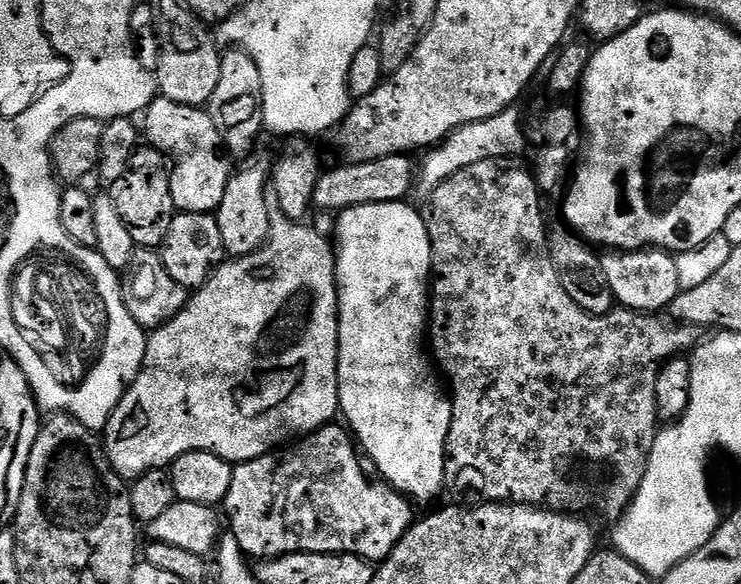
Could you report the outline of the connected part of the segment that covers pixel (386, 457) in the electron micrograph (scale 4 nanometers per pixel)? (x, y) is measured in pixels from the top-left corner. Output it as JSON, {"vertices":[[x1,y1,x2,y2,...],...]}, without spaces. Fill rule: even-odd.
{"vertices":[[401,202,398,204,367,204,366,206,354,206,353,208,347,208,345,212,339,213,335,217,336,220,336,236,340,241,335,241,334,251,336,253,336,307,340,309,340,321,338,322,338,334,340,335,340,349,338,350,338,382,340,383,340,412,342,416,345,416,347,427,350,429,351,435,354,437,355,443,366,454,374,460,379,475,383,477,387,483,391,484,393,488,398,492,404,493,405,496,411,498,413,501,419,502,419,500,432,500,440,492,440,487,446,484,444,478,444,447,446,446,446,438,448,437,448,431,450,430,450,422,452,421,452,402,447,395,444,396,436,389,436,384,432,381,430,373,424,369,424,360,420,357,420,347,425,347,426,344,426,329,430,324,430,277,432,275,432,247,430,246,430,238,428,237,428,231,424,225,424,216,421,213,416,213,411,208,411,203]]}

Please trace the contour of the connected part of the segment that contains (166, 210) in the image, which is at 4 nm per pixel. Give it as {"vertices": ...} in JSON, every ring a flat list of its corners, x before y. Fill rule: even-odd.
{"vertices":[[137,147,130,158,130,166,126,166,126,174,122,174,122,178,114,185,118,214,122,214,122,222,130,226,130,238,134,238,140,248,159,249,170,230,170,222,176,217,178,209,170,194,169,164,168,157,157,148]]}

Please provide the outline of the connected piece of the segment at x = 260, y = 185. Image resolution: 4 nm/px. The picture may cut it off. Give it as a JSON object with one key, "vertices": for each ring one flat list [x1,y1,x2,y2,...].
{"vertices":[[254,150,246,159,239,161,238,167,233,171,230,182,226,186,226,194,222,194,222,202,217,206,214,213,218,222,218,230,222,234,222,246,225,253,232,258,254,254,268,241,270,234,270,214,266,202,266,190,270,187,274,156,268,152,260,151]]}

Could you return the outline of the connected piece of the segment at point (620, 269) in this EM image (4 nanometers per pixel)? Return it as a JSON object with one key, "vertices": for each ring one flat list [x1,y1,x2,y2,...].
{"vertices":[[645,248,635,252,613,251,605,256,608,257,603,257,600,265,606,274,606,282,610,282,613,301,619,307,629,308,631,312,660,314,682,290,676,256,663,248]]}

